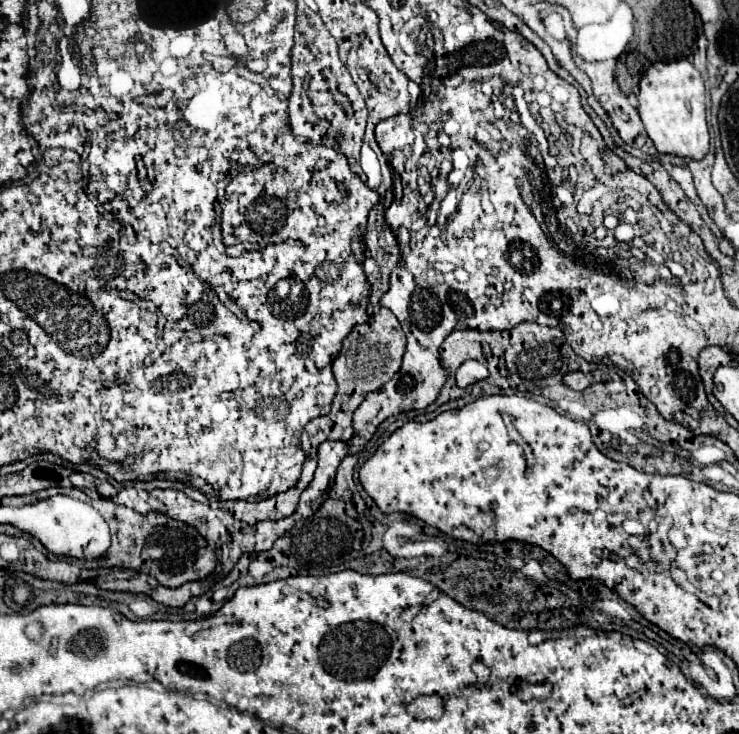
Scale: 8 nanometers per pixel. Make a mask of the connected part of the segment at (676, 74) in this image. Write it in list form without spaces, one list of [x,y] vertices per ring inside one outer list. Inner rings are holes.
[[[688,59],[670,63],[658,61],[646,69],[640,79],[638,113],[660,153],[672,153],[684,159],[702,159],[708,153],[710,135],[706,123],[704,79]]]

